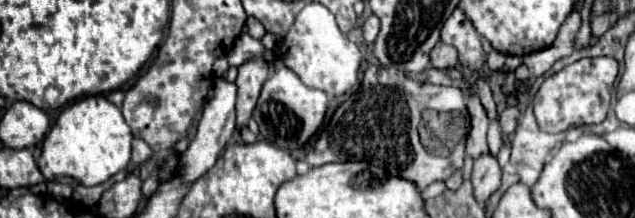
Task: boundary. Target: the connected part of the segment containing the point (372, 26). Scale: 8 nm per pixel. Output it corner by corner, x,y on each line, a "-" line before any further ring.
369,16
365,20
365,24
363,24
363,38
365,38
365,42
371,44
377,38
377,34
379,34
379,18
377,16

